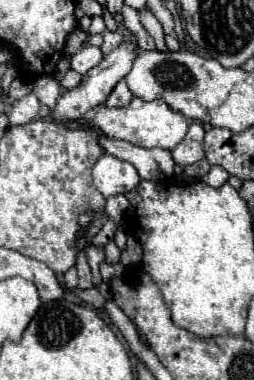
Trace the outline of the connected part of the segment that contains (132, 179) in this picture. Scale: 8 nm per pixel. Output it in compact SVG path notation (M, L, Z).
M102 155L96 161L96 165L92 167L92 179L94 179L94 187L104 197L128 193L140 183L140 177L138 177L134 165L120 161L112 155Z

